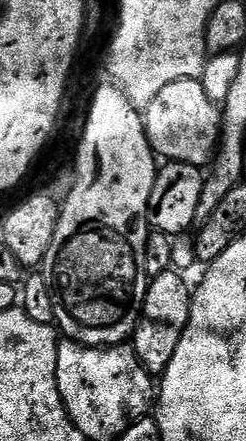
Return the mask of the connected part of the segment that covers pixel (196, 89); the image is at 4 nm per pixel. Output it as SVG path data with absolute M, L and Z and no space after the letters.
M194 77L169 83L149 102L143 113L143 128L147 131L152 150L160 158L200 167L206 166L215 156L222 122L223 110L220 102L211 99L202 80Z

